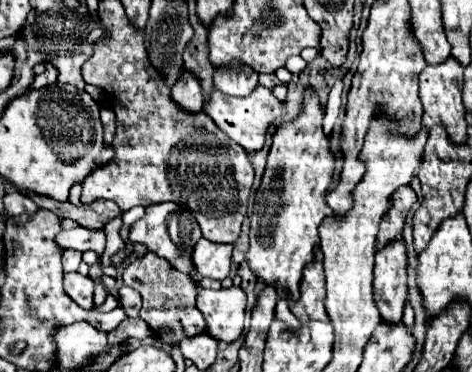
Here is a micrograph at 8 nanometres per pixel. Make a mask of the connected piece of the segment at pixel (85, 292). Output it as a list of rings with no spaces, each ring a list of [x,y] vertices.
[[[66,273],[64,275],[64,291],[68,297],[72,297],[82,309],[90,309],[92,307],[92,279],[82,275],[82,273]]]

